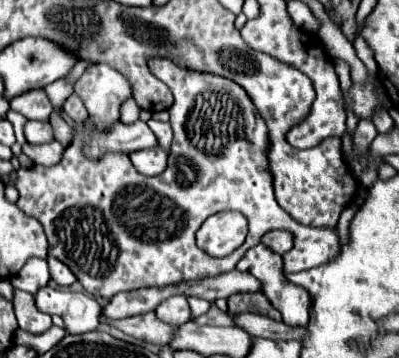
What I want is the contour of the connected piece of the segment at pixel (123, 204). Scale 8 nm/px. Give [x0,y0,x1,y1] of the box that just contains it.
[17,58,337,300]

